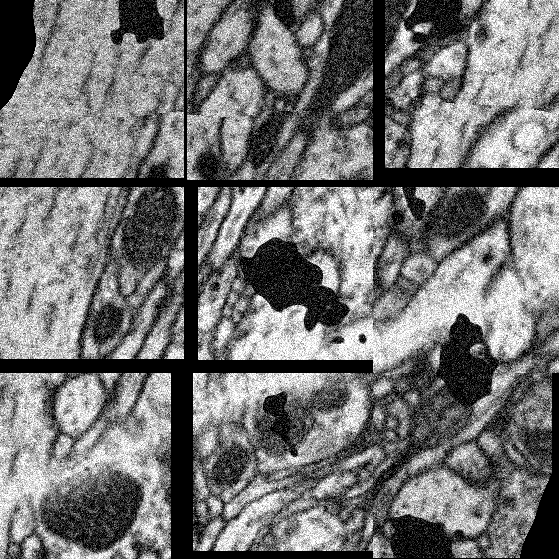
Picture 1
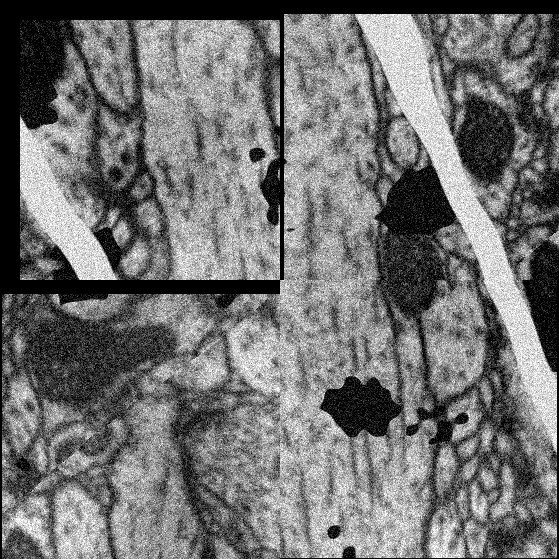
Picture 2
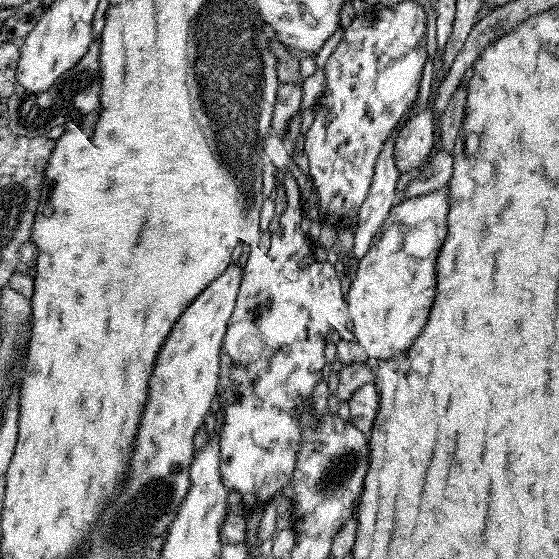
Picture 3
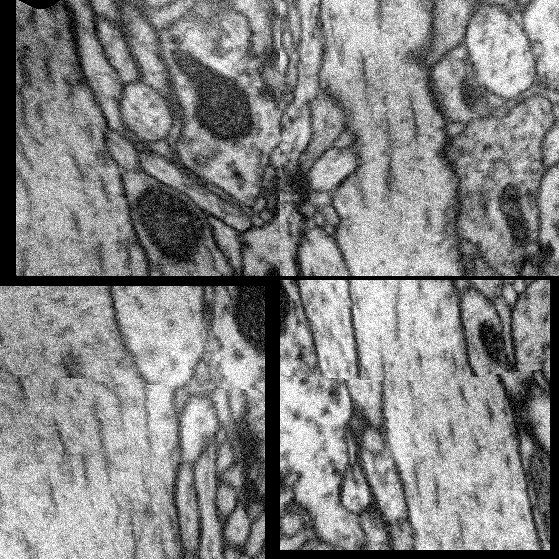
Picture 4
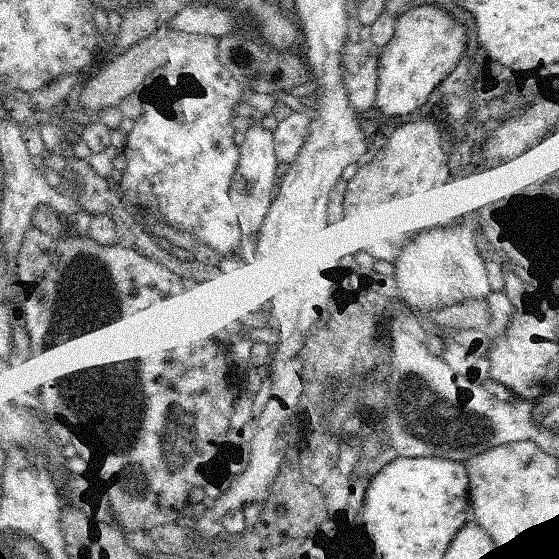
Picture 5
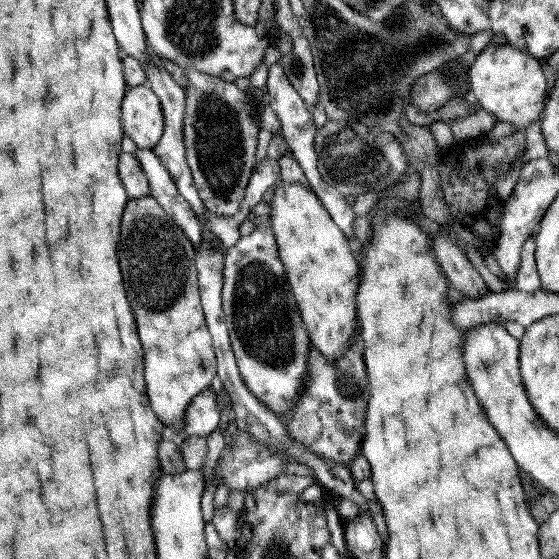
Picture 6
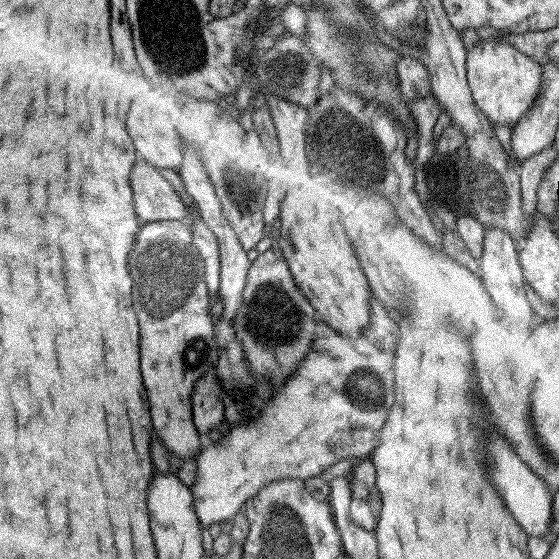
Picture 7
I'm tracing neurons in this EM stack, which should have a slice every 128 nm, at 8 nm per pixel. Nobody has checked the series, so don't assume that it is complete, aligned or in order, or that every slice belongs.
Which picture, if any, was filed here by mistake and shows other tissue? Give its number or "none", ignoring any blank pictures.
5

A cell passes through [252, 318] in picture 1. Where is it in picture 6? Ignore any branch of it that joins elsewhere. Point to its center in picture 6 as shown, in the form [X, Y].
[317, 258]

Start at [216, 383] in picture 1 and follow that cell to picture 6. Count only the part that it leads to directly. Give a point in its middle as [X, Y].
[225, 229]

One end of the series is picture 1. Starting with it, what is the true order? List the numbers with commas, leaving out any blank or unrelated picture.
1, 7, 6, 2, 4, 3

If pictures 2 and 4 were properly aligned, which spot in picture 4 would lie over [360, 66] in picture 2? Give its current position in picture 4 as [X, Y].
[70, 21]

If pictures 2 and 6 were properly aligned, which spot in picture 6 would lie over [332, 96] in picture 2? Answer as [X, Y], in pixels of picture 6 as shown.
[68, 67]

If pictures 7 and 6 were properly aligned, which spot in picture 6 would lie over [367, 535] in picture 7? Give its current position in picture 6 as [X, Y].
[367, 528]

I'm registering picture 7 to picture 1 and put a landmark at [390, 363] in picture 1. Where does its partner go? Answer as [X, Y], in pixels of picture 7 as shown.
[421, 231]

